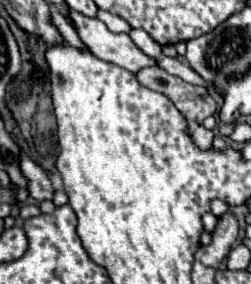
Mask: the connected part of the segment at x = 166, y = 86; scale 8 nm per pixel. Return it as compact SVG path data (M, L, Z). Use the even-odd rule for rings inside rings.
M159 66L143 68L141 72L137 72L137 78L143 86L165 94L175 104L175 108L185 116L187 134L191 136L191 140L195 142L195 146L199 150L209 150L211 148L213 130L205 130L203 120L207 116L215 114L217 104L211 98L207 88L191 86L191 84L179 80L177 76L167 74Z

